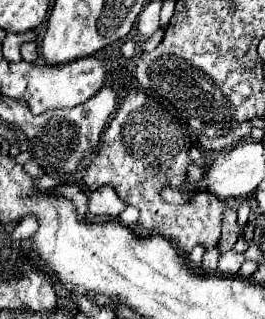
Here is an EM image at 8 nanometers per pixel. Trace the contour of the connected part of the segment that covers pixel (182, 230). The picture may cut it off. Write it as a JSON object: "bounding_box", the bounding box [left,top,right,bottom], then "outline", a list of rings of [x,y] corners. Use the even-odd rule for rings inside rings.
{"bounding_box":[83,91,225,255],"outline":[[[127,91],[103,129],[101,143],[83,171],[83,183],[89,191],[95,191],[95,185],[113,185],[127,205],[141,211],[137,225],[167,237],[181,255],[189,255],[195,245],[211,249],[221,237],[225,203],[213,193],[197,193],[185,205],[169,205],[159,195],[163,185],[179,185],[179,181],[185,179],[191,143],[185,125],[169,115],[155,99],[141,91]]]}

